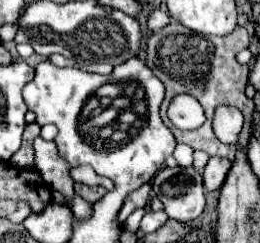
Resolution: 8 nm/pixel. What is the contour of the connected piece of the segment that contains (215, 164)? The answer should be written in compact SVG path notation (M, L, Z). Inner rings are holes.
M211 157L205 171L203 171L203 185L207 191L217 191L221 189L227 173L231 169L231 161L229 159L219 159L219 157Z

